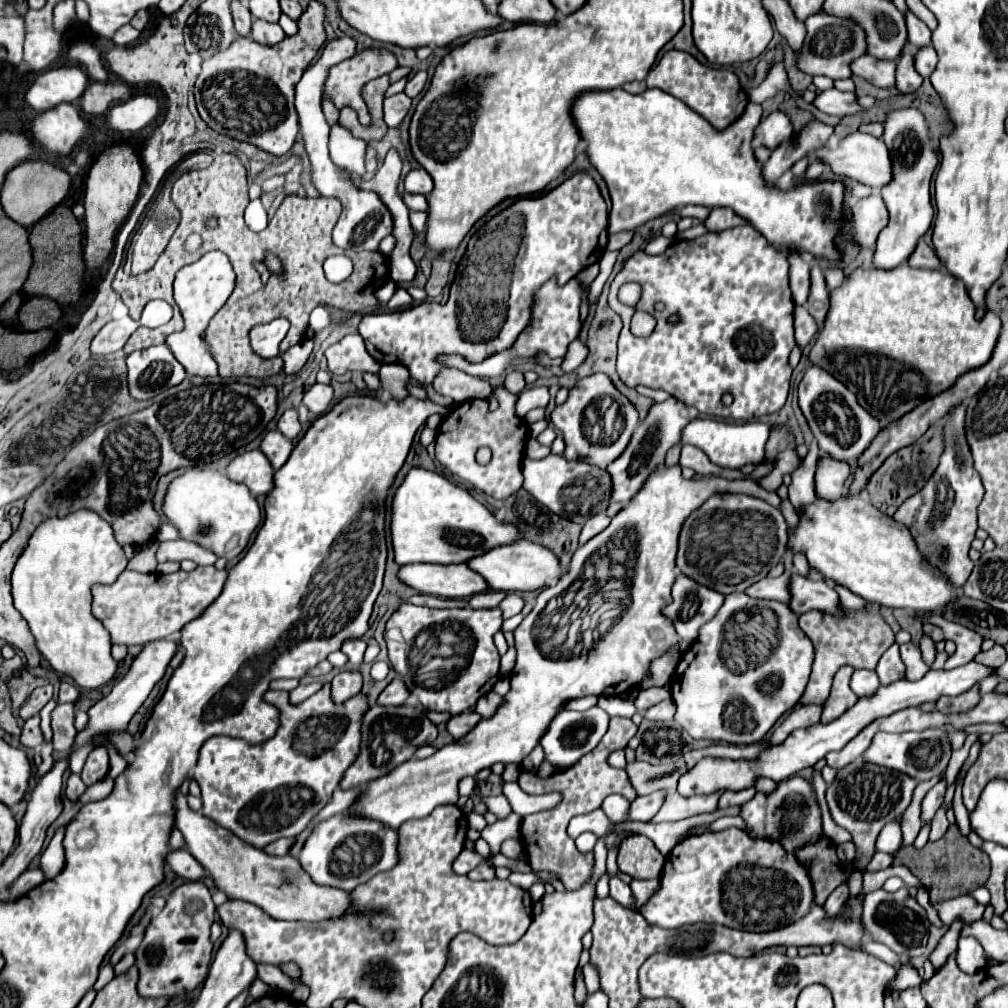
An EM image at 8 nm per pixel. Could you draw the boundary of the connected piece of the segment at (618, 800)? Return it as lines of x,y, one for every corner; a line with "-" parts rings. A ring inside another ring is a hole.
618,794
608,796
602,802
602,810
612,822
620,822
620,818
624,818
624,810
628,810
628,806
630,806
630,802
624,796
618,796

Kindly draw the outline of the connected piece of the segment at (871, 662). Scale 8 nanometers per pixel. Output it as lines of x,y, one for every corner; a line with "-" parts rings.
868,604
866,610
848,612
848,618
832,618
828,614
820,614
818,610
810,610
800,616
800,628
812,640
816,652
810,682
804,690
804,696
800,698
800,704
824,704
832,688
832,678
842,666
866,670
876,668
880,656
890,648
894,638
894,632
882,620
878,610
880,610
878,604

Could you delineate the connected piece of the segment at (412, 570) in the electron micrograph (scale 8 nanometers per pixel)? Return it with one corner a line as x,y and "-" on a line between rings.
408,564
402,566
400,580
418,592
444,598
468,598
490,590
488,582
468,564

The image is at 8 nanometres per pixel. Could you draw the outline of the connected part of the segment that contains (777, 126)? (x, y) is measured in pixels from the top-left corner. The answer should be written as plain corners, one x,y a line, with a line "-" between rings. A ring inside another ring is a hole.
772,112
768,118
760,122
760,126
756,128
756,134
762,134
764,146
774,150
780,142
788,140
794,134
794,126
784,112

